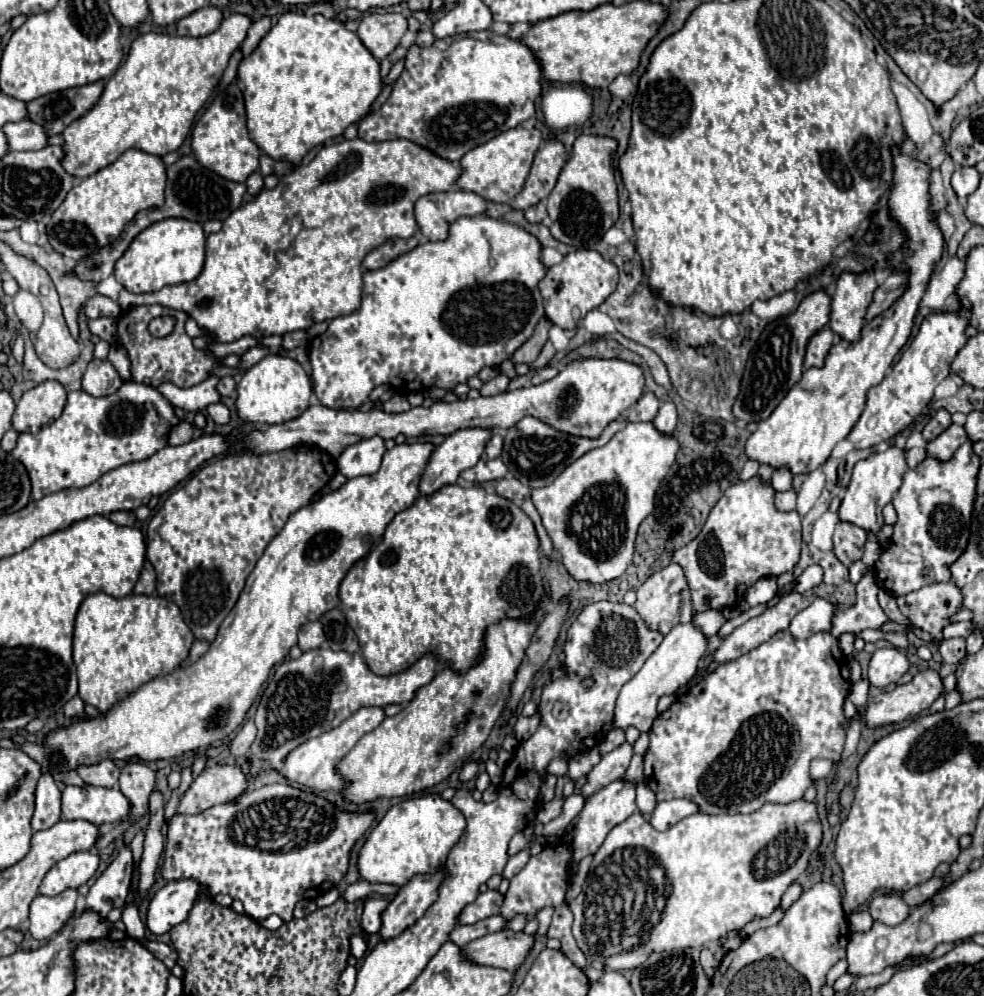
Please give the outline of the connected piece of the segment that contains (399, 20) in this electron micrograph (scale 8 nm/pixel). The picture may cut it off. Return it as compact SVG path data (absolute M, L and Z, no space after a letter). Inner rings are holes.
M382 12L366 16L358 26L358 36L362 44L374 54L374 58L386 58L406 34L408 24L402 14Z

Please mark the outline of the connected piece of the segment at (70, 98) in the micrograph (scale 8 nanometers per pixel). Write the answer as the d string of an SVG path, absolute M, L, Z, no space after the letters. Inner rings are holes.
M104 80L68 88L62 92L52 92L42 98L28 102L30 120L46 126L48 134L62 134L74 120L88 114L104 92Z

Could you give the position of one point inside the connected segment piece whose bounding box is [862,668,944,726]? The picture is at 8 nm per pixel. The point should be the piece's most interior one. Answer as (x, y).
(908, 700)

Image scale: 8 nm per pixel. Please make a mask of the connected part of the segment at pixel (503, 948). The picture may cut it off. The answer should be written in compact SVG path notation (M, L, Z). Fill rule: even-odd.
M494 932L486 934L462 948L462 956L478 966L496 966L514 972L522 966L528 952L534 946L534 938L524 932Z

